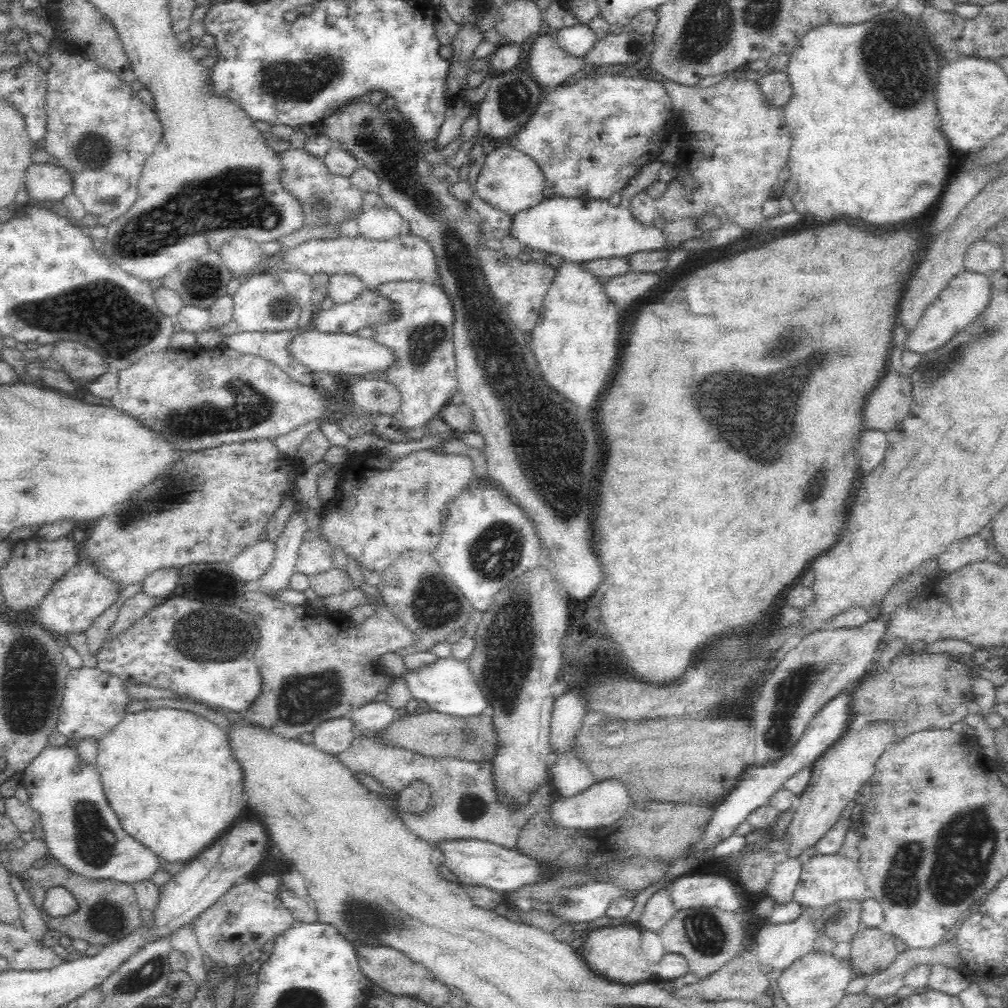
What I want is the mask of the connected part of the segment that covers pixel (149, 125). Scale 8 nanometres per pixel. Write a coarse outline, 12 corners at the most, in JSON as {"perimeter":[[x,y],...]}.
{"perimeter":[[50,48],[43,136],[106,226],[162,138],[153,107]]}

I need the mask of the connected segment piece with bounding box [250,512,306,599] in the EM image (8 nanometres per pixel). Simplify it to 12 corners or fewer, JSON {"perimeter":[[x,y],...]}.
{"perimeter":[[292,512],[268,570],[251,588],[272,599],[295,573],[306,518]]}

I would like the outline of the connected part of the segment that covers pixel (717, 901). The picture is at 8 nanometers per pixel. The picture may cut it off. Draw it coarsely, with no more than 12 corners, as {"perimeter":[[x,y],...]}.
{"perimeter":[[684,874],[672,883],[676,910],[720,905],[741,911],[732,882]]}

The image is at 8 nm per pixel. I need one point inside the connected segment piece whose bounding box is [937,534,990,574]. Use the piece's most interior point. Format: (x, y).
(972, 549)

